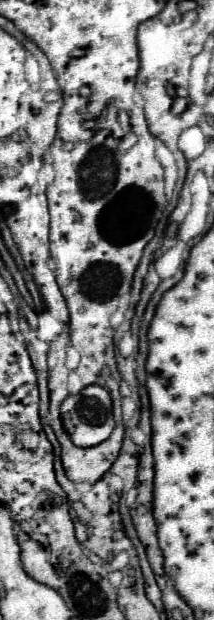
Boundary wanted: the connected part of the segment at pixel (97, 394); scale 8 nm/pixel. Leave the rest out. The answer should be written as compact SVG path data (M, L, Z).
M92 384L86 386L80 394L76 396L68 396L62 406L60 406L60 416L62 416L62 424L66 428L66 432L70 434L72 442L76 446L96 446L104 440L108 440L108 436L114 430L114 418L112 418L112 400L106 388Z

